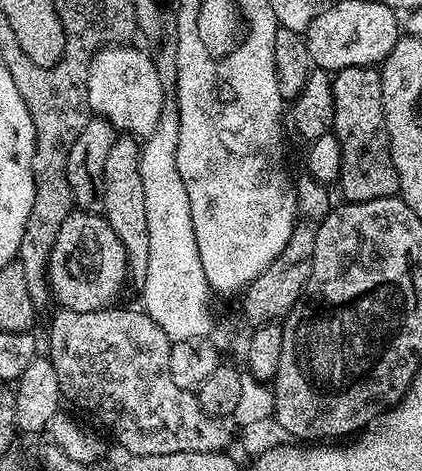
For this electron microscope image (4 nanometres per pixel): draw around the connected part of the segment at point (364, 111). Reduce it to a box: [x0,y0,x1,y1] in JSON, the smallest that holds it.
[331,66,400,203]

